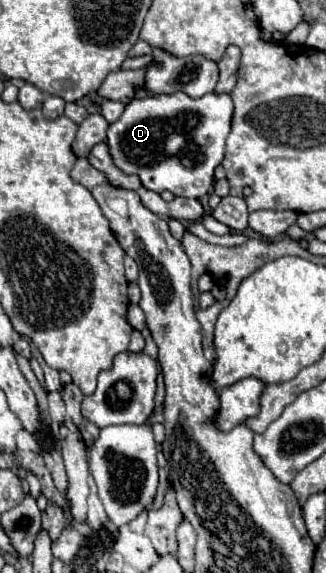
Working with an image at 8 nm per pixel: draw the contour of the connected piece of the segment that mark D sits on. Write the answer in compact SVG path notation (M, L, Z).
M186 92L172 94L146 94L144 98L134 98L126 104L122 116L108 128L108 150L120 172L126 176L134 174L140 178L142 186L162 194L170 190L174 196L182 198L202 198L210 192L214 184L214 170L224 160L224 144L230 132L234 114L234 104L230 94L210 92L202 98L190 98Z

